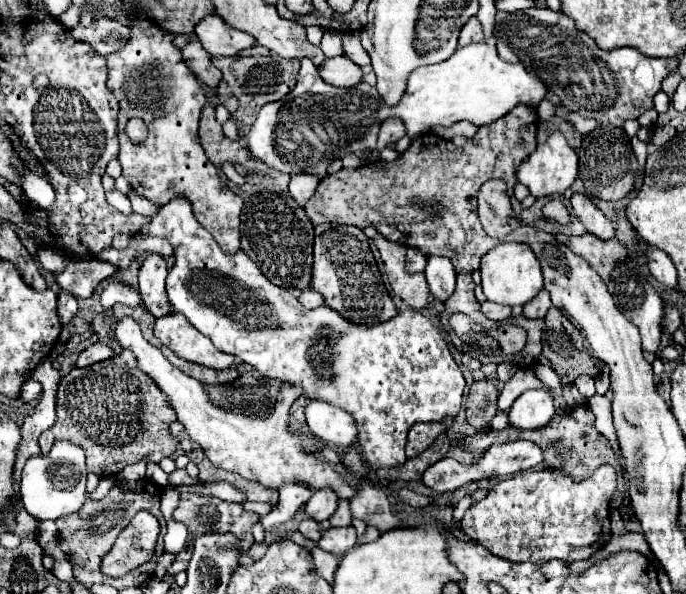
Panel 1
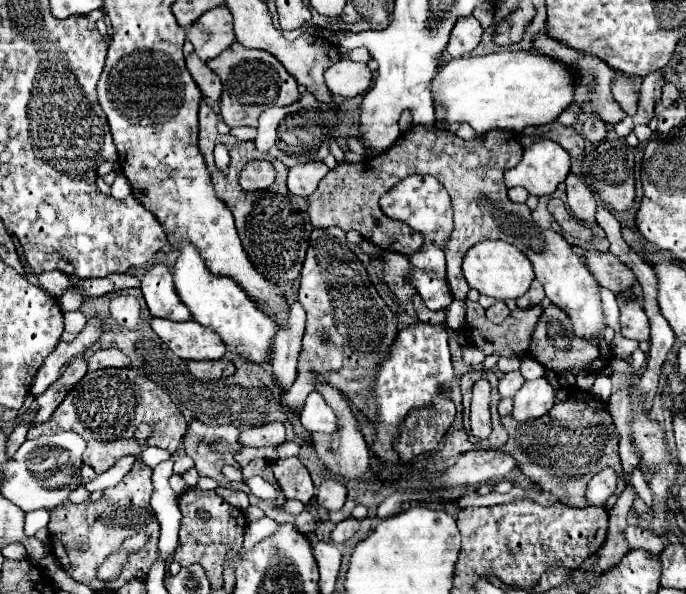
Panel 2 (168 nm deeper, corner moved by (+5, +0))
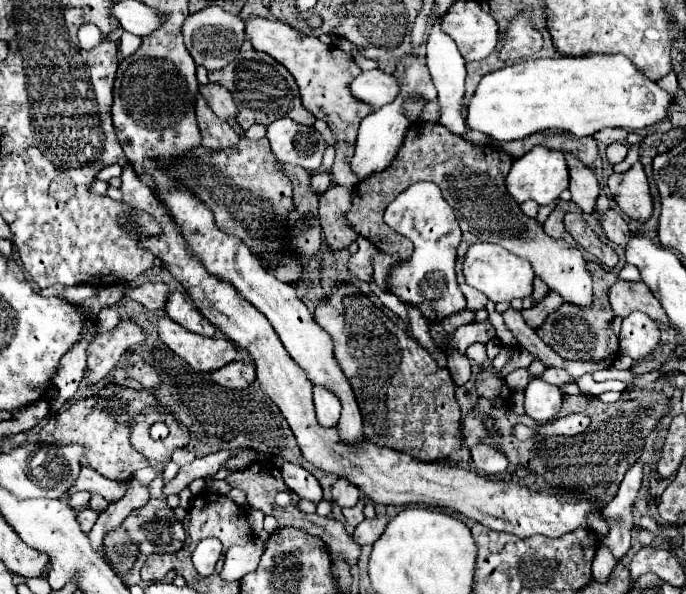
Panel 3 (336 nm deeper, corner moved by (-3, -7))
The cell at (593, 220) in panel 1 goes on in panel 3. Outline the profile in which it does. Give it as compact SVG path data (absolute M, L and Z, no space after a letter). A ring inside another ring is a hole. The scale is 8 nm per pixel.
M566 155L568 169L570 169L570 193L572 201L584 211L584 213L594 213L596 209L596 199L598 199L598 181L594 173L580 163L580 159Z

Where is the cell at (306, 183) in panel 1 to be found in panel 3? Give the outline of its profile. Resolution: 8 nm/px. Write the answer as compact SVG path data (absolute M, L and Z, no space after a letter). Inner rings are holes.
M320 171L320 173L314 173L312 177L310 177L310 191L312 193L316 193L316 195L322 195L328 187L332 185L332 181L330 181L330 175L328 173L324 173L324 171Z

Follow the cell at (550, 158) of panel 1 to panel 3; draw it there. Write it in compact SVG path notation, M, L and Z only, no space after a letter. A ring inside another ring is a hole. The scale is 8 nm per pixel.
M538 145L534 149L530 149L524 157L514 161L514 165L506 177L506 187L508 187L508 193L516 199L516 203L534 199L538 205L550 205L568 187L568 179L570 179L570 175L568 175L566 155L562 151L554 151L554 149Z

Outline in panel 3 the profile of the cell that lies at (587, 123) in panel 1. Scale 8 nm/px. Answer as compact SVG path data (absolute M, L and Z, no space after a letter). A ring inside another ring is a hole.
M614 141L614 143L610 143L610 145L606 147L606 157L608 157L608 161L610 161L612 165L622 163L622 161L626 159L626 153L628 153L628 149L626 149L622 143L618 143L618 141Z

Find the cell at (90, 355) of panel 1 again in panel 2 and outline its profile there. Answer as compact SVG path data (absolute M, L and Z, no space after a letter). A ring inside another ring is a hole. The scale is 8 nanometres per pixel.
M108 348L108 350L98 350L88 358L88 370L102 370L102 368L130 368L132 362L130 358L118 350L118 348Z

